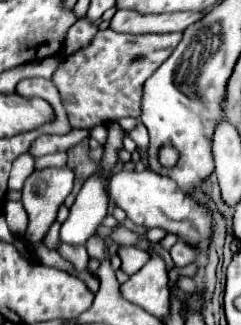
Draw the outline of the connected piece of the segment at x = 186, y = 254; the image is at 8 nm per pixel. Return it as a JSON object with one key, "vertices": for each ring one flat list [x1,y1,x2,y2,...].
{"vertices":[[178,240,172,248,170,248,170,254,172,254,172,260,176,266,186,266,188,262,196,262,198,260,198,250,192,248,190,244]]}

